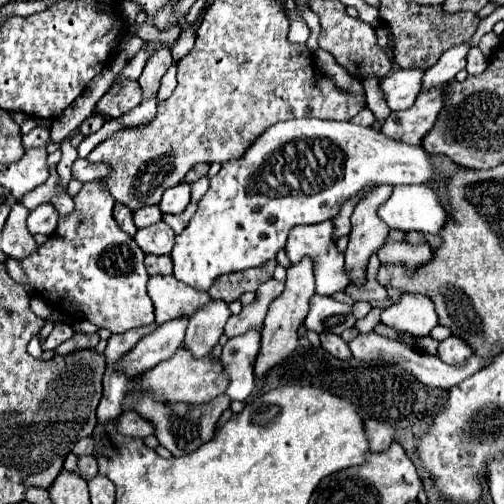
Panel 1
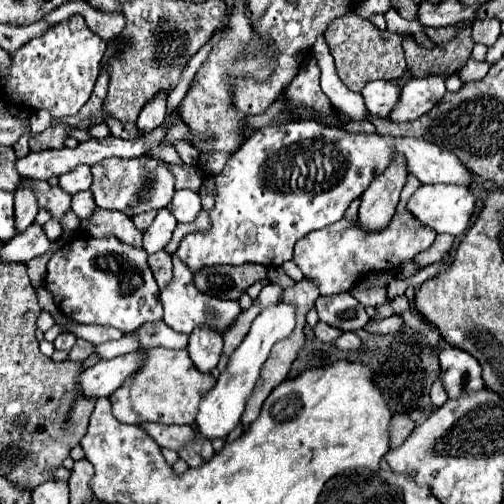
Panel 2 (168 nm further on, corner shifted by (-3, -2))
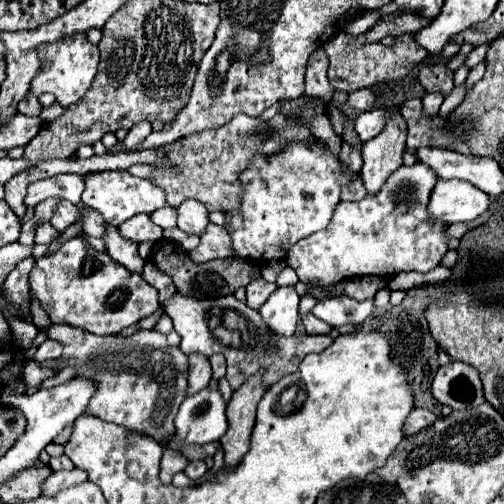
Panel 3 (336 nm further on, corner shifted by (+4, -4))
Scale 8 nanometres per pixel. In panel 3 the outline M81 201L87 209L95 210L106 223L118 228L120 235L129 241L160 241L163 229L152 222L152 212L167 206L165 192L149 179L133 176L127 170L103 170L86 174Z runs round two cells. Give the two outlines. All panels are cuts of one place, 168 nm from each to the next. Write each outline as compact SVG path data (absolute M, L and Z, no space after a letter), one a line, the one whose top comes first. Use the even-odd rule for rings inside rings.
M103 170L86 174L81 201L87 209L95 210L106 223L116 227L136 214L152 215L152 212L167 206L164 190L153 185L149 179L133 176L127 170Z
M136 214L126 222L122 222L117 228L120 235L129 241L137 243L160 241L163 235L163 229L156 226L148 214Z

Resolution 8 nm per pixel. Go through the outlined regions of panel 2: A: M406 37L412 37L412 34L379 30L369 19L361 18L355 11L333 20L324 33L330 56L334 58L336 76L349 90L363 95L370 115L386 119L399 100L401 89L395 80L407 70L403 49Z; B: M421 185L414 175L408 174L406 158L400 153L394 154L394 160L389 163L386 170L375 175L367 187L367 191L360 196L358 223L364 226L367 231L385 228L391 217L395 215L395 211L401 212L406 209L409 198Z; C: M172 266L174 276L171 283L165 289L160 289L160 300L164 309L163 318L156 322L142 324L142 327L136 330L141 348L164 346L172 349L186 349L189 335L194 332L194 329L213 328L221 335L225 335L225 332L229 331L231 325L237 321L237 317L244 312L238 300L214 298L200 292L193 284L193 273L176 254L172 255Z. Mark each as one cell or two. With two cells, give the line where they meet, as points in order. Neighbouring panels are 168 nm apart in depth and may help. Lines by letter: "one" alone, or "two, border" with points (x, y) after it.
A: two, border (394, 81), (385, 79), (369, 81), (360, 90), (360, 93)
B: two, border (408, 174), (398, 195), (396, 210)
C: two, border (162, 319), (177, 331), (188, 335)

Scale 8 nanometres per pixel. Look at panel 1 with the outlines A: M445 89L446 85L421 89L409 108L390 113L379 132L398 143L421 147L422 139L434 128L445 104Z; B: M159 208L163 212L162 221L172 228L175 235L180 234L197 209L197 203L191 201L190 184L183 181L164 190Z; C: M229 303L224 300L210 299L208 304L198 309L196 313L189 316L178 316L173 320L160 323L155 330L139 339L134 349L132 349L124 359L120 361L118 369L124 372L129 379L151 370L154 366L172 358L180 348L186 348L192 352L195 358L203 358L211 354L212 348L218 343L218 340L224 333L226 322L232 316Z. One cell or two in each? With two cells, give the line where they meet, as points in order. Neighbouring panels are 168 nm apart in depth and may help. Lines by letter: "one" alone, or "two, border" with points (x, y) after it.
A: one
B: two, border (191, 201), (178, 213), (163, 215)
C: two, border (189, 317), (184, 332), (183, 347)

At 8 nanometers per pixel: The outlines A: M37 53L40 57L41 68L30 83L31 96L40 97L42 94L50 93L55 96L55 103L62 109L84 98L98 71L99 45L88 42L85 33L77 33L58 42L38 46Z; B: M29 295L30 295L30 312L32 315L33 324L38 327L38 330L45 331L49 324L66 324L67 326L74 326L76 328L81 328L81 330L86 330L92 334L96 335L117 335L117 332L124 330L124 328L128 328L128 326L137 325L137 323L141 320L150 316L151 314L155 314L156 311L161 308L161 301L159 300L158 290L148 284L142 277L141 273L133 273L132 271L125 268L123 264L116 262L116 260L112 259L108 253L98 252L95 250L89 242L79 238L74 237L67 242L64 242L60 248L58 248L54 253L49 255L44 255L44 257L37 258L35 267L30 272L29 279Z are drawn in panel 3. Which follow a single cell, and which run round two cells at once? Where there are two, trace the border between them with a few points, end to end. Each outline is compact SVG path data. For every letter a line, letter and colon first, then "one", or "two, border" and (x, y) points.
A: one
B: two, border (30, 289), (41, 306), (51, 322)

